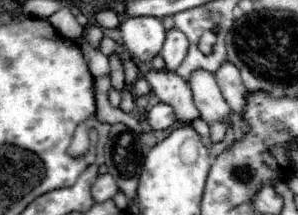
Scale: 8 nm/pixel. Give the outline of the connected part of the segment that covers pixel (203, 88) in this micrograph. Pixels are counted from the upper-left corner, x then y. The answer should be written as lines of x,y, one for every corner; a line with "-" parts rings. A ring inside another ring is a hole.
196,71
190,79
190,89
194,95
194,103
206,123
224,121
230,123
230,107
222,97
216,79
208,71

